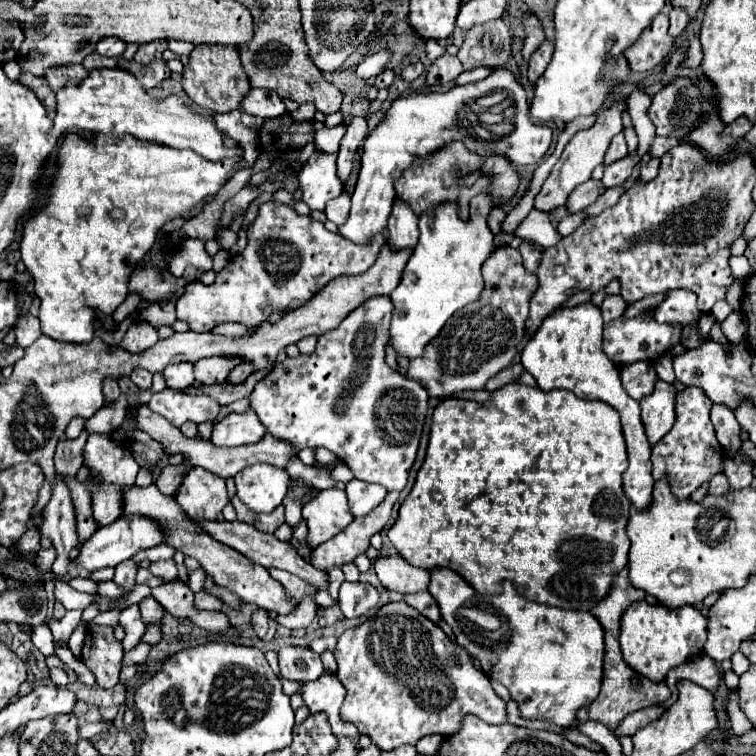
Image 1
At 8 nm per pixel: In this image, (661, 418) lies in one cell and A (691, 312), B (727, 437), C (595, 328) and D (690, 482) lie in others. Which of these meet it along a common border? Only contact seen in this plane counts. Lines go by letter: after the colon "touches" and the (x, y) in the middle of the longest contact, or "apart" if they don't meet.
A: apart
B: apart
C: touches (643, 426)
D: touches (673, 421)

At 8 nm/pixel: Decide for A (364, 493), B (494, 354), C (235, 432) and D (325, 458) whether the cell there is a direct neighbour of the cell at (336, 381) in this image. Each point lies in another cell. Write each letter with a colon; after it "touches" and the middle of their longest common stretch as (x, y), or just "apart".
A: touches (372, 483)
B: touches (418, 383)
C: touches (259, 419)
D: touches (330, 451)

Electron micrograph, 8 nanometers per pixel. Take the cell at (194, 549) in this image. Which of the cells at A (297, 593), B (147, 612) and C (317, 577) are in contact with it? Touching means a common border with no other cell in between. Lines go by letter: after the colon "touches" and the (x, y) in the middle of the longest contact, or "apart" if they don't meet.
A: touches (283, 586)
B: apart
C: touches (229, 546)

